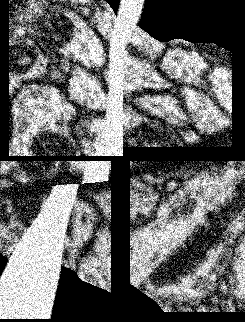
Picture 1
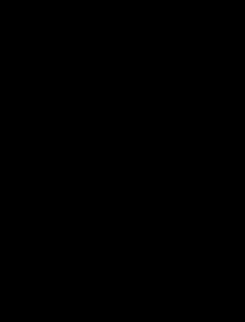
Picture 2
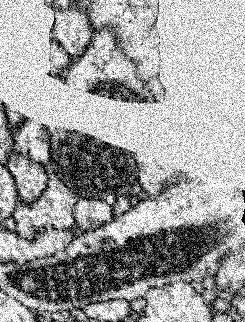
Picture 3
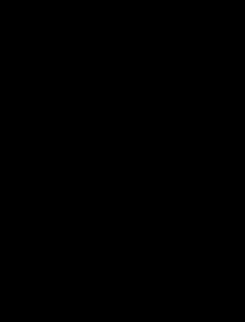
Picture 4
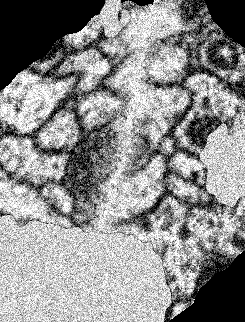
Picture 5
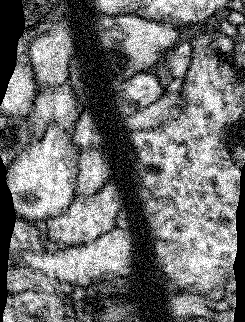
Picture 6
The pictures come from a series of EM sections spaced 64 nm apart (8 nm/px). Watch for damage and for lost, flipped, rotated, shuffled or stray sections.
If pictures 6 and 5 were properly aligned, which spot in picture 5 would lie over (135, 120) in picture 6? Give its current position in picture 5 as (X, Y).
(182, 188)

